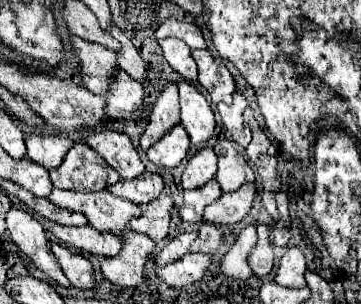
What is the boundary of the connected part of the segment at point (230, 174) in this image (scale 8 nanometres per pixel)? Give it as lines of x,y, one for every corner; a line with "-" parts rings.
221,139
221,141
217,141
217,145
213,149
219,157
219,171
217,171
215,179
219,181
219,185
225,193
239,189
243,183
255,181
255,173
253,173
251,165
247,163
243,153
231,141

